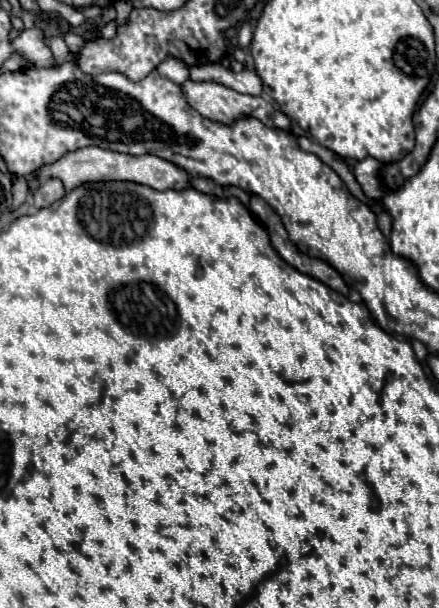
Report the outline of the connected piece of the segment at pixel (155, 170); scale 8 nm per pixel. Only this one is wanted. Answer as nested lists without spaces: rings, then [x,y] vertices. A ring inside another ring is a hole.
[[[97,146],[69,152],[59,162],[43,166],[37,172],[37,176],[55,176],[65,184],[65,190],[73,190],[83,182],[107,182],[107,180],[129,180],[129,182],[137,182],[137,184],[147,184],[155,190],[169,190],[169,188],[185,190],[191,186],[191,176],[183,168],[177,168],[169,160],[161,160],[159,156],[153,156],[153,154],[129,156],[129,154],[121,154],[121,152],[103,150]]]

